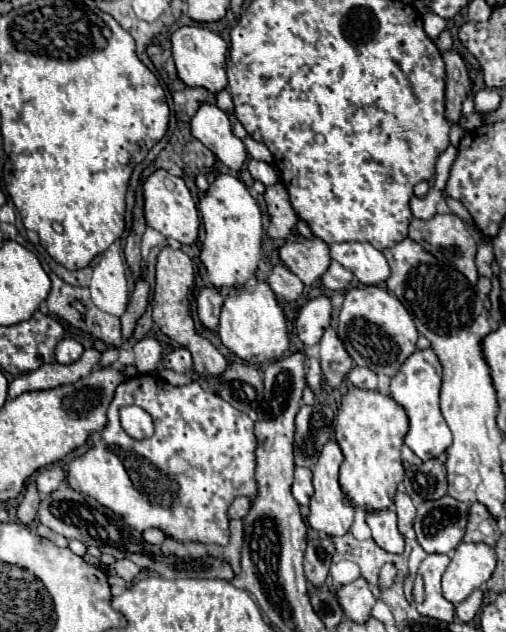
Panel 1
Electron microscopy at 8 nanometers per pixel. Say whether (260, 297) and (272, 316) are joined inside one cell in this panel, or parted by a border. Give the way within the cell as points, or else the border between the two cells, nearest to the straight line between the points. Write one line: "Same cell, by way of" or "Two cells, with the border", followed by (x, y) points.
Same cell, by way of (263, 307)

